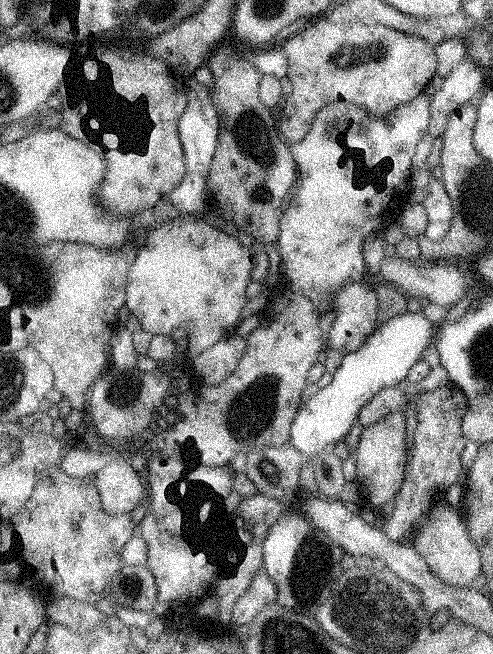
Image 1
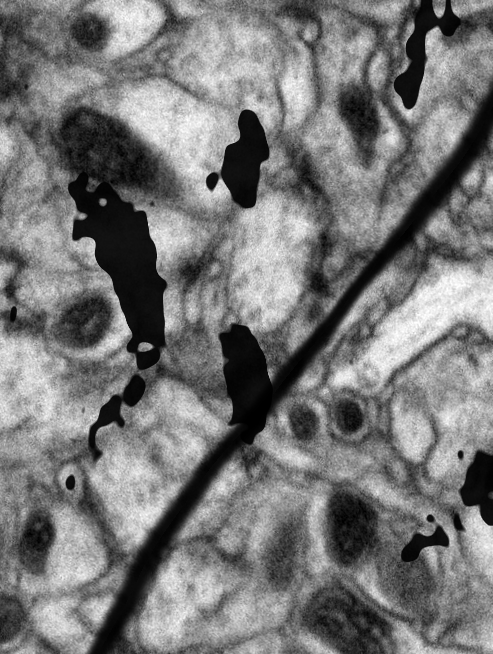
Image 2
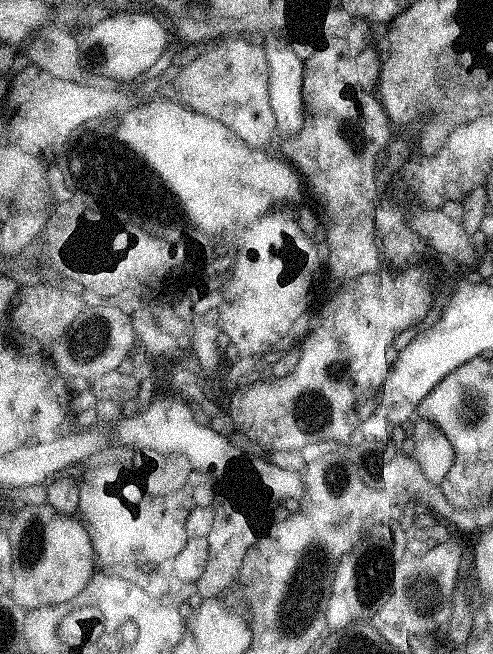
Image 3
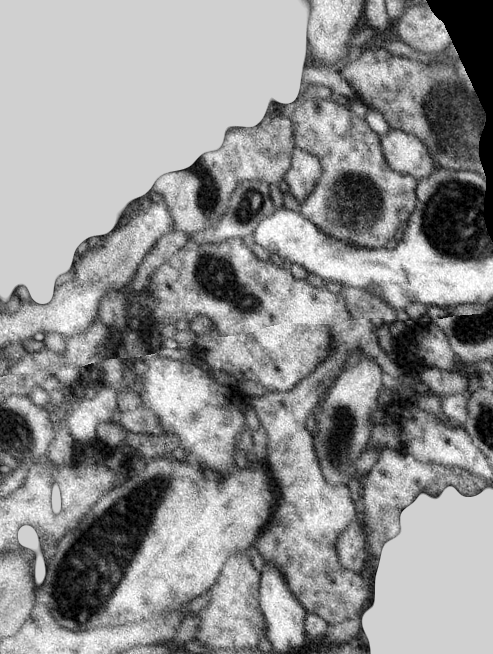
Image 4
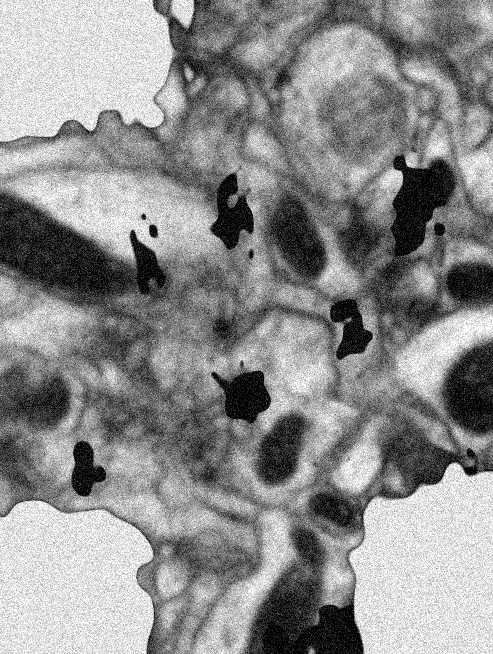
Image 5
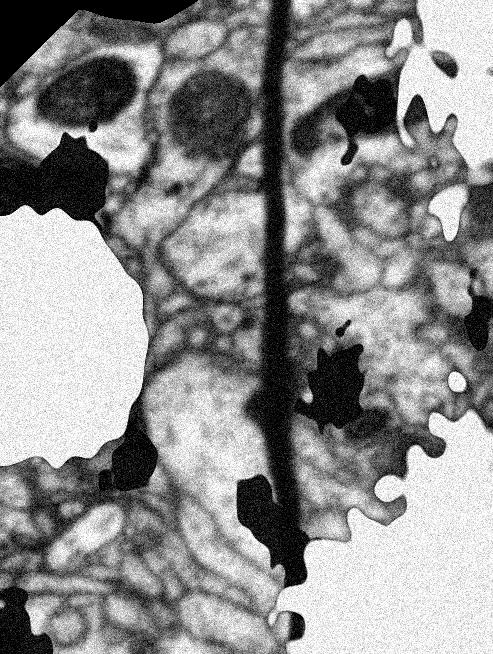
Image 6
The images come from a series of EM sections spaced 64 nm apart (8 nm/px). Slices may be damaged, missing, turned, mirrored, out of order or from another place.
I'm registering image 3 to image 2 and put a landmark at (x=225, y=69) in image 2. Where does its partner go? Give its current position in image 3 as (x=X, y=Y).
(x=222, y=88)

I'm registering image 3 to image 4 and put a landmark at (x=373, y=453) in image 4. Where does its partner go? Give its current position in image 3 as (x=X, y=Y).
(x=421, y=158)

